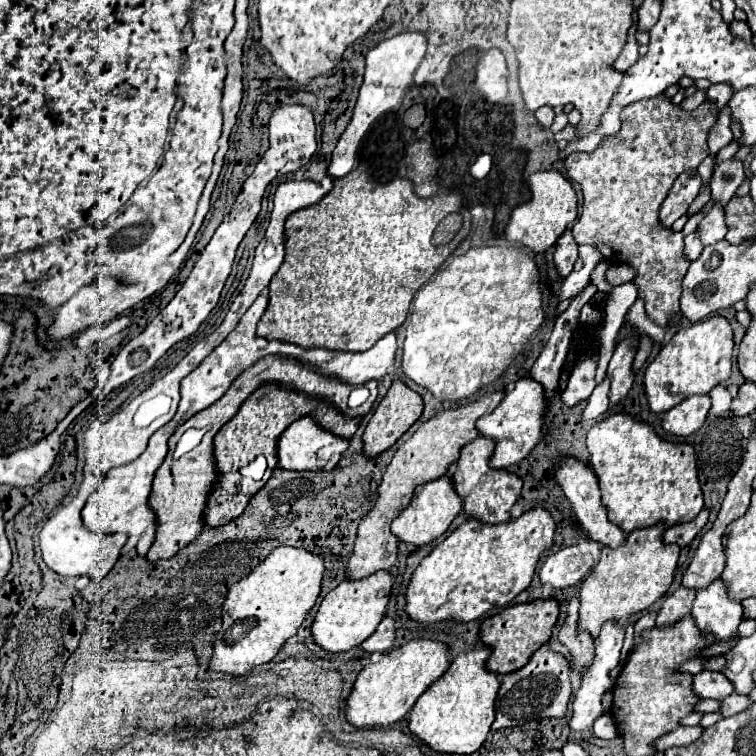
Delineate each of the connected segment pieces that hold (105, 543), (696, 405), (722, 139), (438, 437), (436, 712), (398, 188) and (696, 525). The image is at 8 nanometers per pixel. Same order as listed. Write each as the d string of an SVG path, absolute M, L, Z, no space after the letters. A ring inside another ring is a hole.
M83 470L83 484L79 486L77 496L67 506L63 506L55 516L51 516L45 522L45 526L43 526L43 530L39 534L43 560L57 574L63 574L63 576L91 574L93 578L101 580L101 578L105 578L109 574L109 570L113 568L113 564L121 556L121 550L123 550L123 546L127 542L125 534L109 534L109 536L105 536L105 534L89 532L89 528L85 528L85 522L81 520L81 510L83 510L87 498L99 486L101 478L103 478L103 472Z
M691 396L665 412L663 428L677 436L689 436L703 426L709 408L711 408L709 396Z
M725 104L723 110L719 112L719 120L717 120L715 128L711 128L713 132L709 134L709 150L711 150L713 160L717 160L717 152L733 140L729 124L731 124L731 120L729 120L729 104Z
M503 390L497 392L489 392L481 398L477 398L475 402L469 402L457 410L447 410L431 420L427 420L393 456L391 464L385 470L383 482L379 486L379 500L377 506L369 512L369 516L365 516L365 520L361 520L359 530L357 530L357 540L355 540L355 548L353 554L349 558L349 566L347 566L347 574L349 578L365 578L377 570L389 570L395 564L397 558L397 536L393 536L391 532L391 522L409 506L413 492L417 486L423 486L431 480L437 480L439 476L443 476L447 472L447 468L459 460L459 452L461 448L479 438L481 434L477 432L475 422L483 416L493 412L499 402L503 398Z
M481 646L459 654L449 670L421 694L409 714L409 730L427 742L437 752L473 754L485 742L495 720L495 700L499 688L499 674L487 670L487 660L493 648Z
M359 162L357 168L353 172L349 172L347 180L345 176L341 180L335 180L335 188L317 204L309 206L309 208L303 208L303 210L297 210L293 212L287 222L285 222L285 234L287 234L287 242L285 242L285 260L281 264L281 268L277 270L277 274L273 276L271 284L269 284L269 306L263 314L263 318L259 320L257 324L257 336L265 336L267 340L285 340L285 342L295 342L295 344L301 344L303 348L313 348L313 346L323 346L323 348L331 348L331 350L349 350L349 352L363 352L363 350L369 350L379 338L383 338L385 334L393 332L395 328L399 328L405 318L407 318L407 312L409 312L409 304L415 296L415 292L433 276L433 272L449 258L449 254L461 244L461 240L465 240L465 236L469 236L471 232L471 214L469 214L469 208L463 206L463 200L461 200L461 194L453 188L441 188L435 196L431 198L419 198L415 194L415 188L413 188L413 182L407 180L407 178L393 178L391 182L387 184L381 184L373 178L373 172L369 170L369 162ZM465 210L465 222L463 222L463 228L461 232L445 246L435 246L431 242L433 238L433 232L437 228L437 224L449 214L449 212L461 212L463 214Z
M703 508L695 520L691 520L691 522L681 522L681 524L675 524L675 526L667 528L663 540L669 542L669 544L675 542L675 544L679 544L681 548L683 548L683 546L689 546L689 544L693 542L693 538L697 536L697 532L707 524L707 520L709 520L709 510Z

